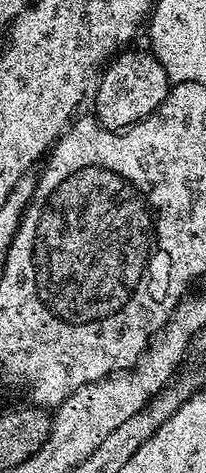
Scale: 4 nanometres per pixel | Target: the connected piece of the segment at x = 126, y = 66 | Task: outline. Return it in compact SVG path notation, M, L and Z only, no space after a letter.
M128 47L117 52L107 62L106 68L99 74L98 84L95 86L97 89L94 116L107 129L117 131L129 129L134 123L146 119L164 102L170 88L166 67L162 67L162 63L158 63L156 56L151 51L144 50L143 53L140 49L132 48Z

